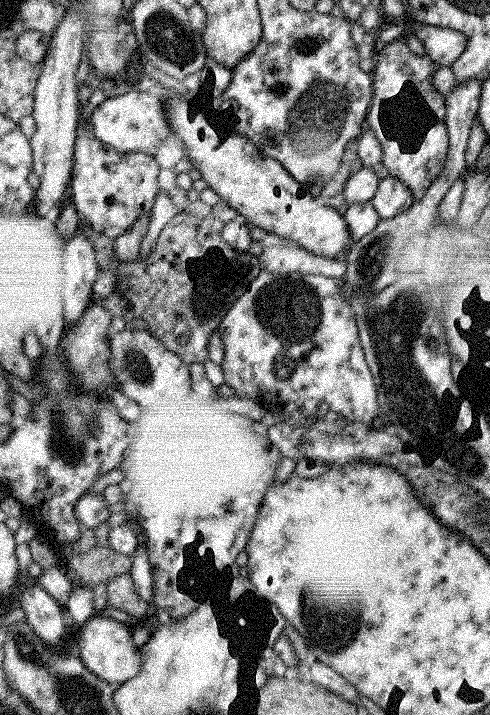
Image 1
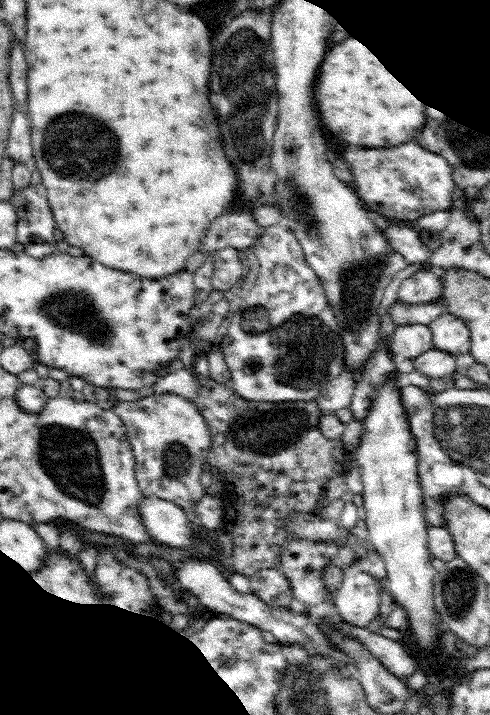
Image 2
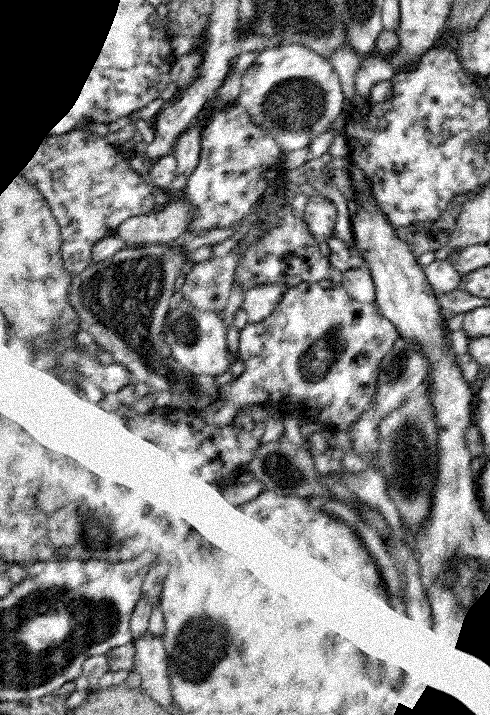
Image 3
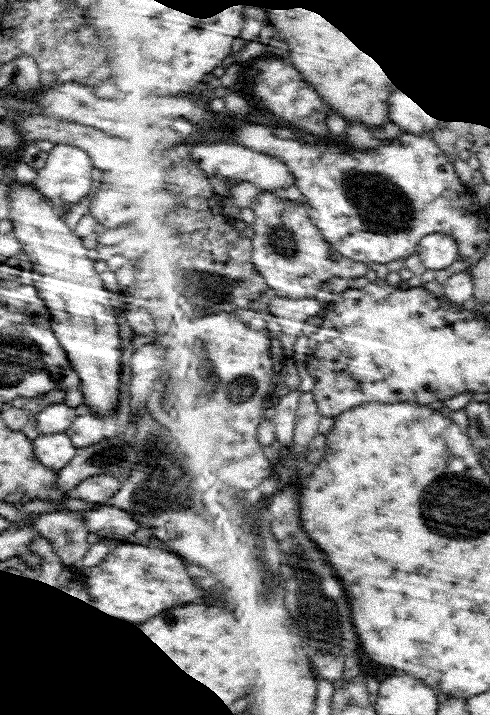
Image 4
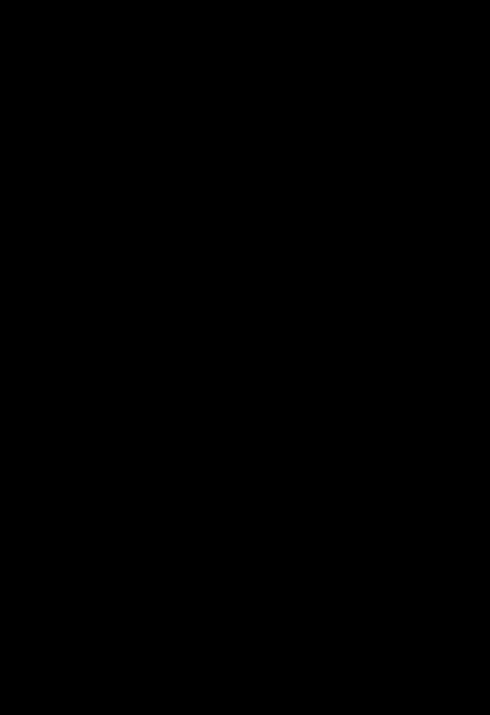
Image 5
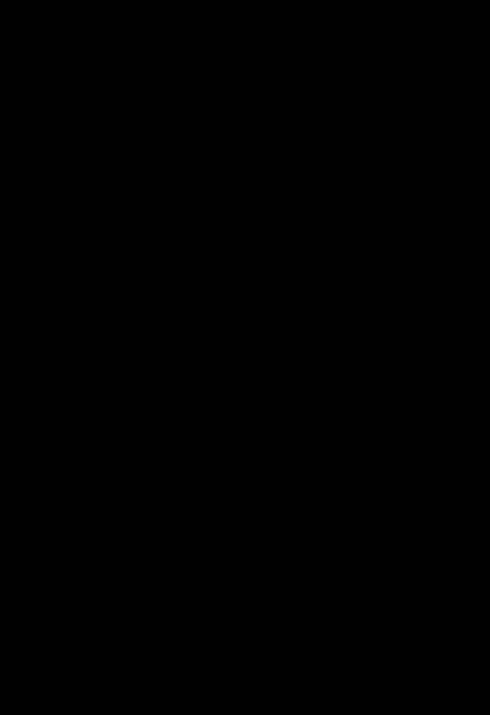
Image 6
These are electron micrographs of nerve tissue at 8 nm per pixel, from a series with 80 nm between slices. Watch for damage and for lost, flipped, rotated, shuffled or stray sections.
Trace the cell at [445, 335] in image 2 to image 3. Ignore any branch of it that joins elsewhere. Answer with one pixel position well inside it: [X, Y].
[488, 283]

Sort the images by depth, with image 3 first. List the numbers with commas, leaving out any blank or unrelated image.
3, 1, 4, 2

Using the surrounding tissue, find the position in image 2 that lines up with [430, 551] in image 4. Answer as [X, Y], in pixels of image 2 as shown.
[122, 111]

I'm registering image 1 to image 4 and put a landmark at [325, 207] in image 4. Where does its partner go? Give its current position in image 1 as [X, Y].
[84, 390]

